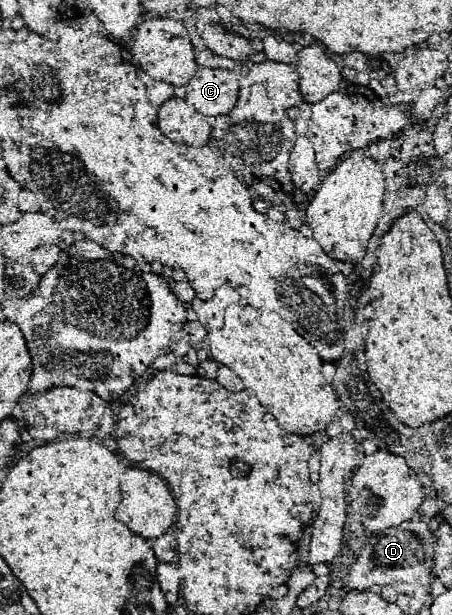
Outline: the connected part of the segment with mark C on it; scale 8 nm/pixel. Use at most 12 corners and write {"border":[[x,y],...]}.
{"border":[[197,69],[187,107],[227,115],[239,97],[231,71]]}

